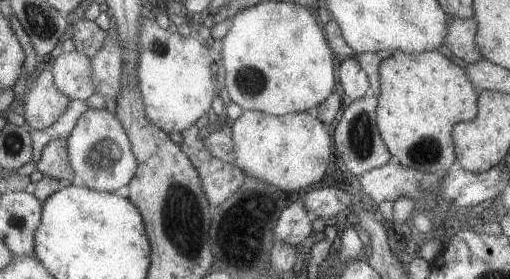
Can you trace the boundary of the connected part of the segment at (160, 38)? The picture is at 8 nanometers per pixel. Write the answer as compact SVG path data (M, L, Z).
M143 16L138 32L136 77L146 120L167 135L168 132L180 133L194 124L210 108L216 94L210 66L212 60L208 60L206 48L194 33L180 36L175 29L164 30Z

